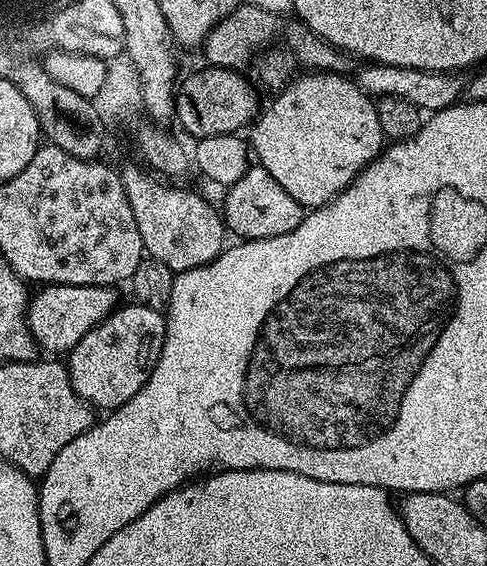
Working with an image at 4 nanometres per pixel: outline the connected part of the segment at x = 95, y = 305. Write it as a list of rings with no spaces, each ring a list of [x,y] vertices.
[[[44,285],[39,295],[32,297],[27,304],[27,327],[31,330],[31,339],[35,341],[36,347],[40,351],[48,350],[48,355],[63,356],[73,349],[81,340],[81,336],[85,336],[85,332],[89,332],[97,324],[101,324],[101,320],[105,320],[117,309],[117,301],[115,302],[116,291],[109,286],[53,286]]]

